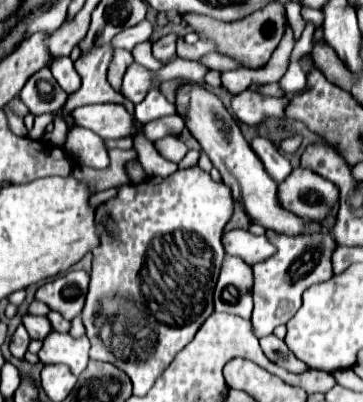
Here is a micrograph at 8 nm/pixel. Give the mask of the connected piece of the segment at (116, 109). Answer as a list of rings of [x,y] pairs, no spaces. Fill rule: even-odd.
[[[116,103],[78,107],[70,115],[76,125],[94,131],[102,139],[120,139],[136,133],[132,125],[132,115]]]

